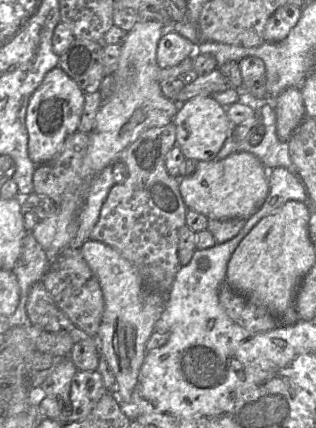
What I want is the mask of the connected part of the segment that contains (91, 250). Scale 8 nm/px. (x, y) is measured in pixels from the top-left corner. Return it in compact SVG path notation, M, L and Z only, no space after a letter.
M88 239L78 250L102 288L105 308L95 341L100 356L106 360L115 377L113 395L122 406L131 400L139 370L147 354L147 342L165 309L166 298L146 288L136 268L109 245Z

